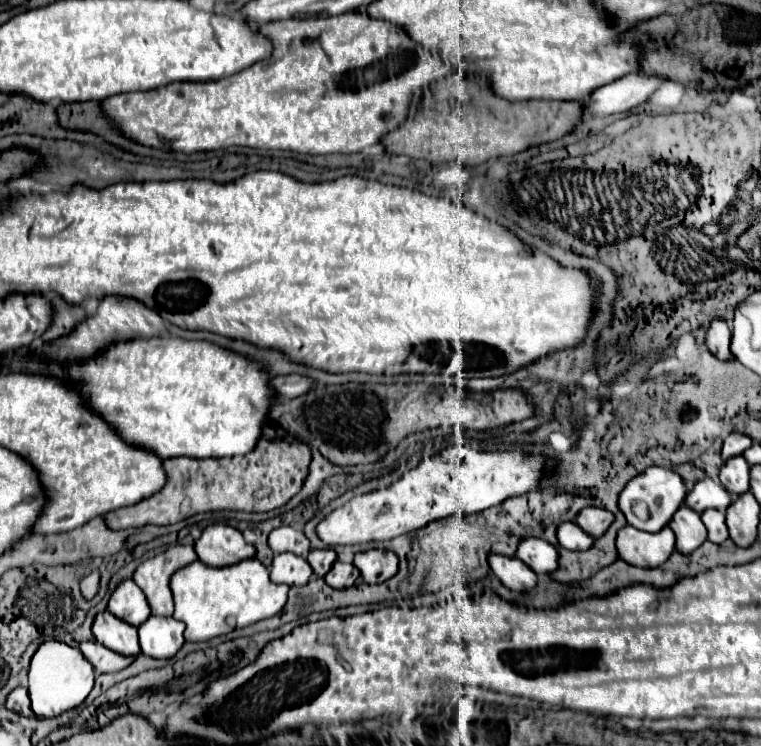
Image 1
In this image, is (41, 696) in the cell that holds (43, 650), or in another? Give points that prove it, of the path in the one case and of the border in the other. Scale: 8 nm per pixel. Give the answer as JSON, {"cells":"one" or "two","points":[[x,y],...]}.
{"cells":"one","points":[[43,673]]}

